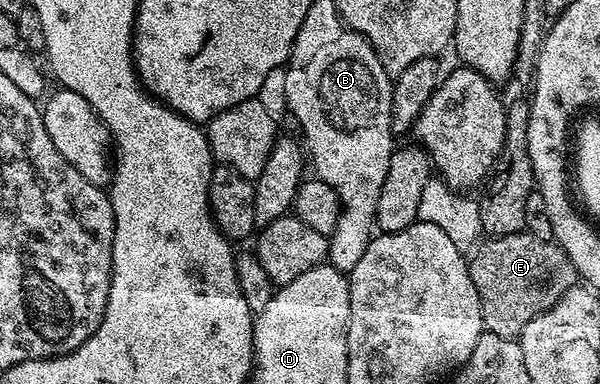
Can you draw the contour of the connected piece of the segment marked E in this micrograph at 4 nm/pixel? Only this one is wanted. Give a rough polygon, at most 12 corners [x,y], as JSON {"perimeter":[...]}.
{"perimeter":[[526,231],[469,261],[483,328],[518,338],[576,288],[562,247]]}

